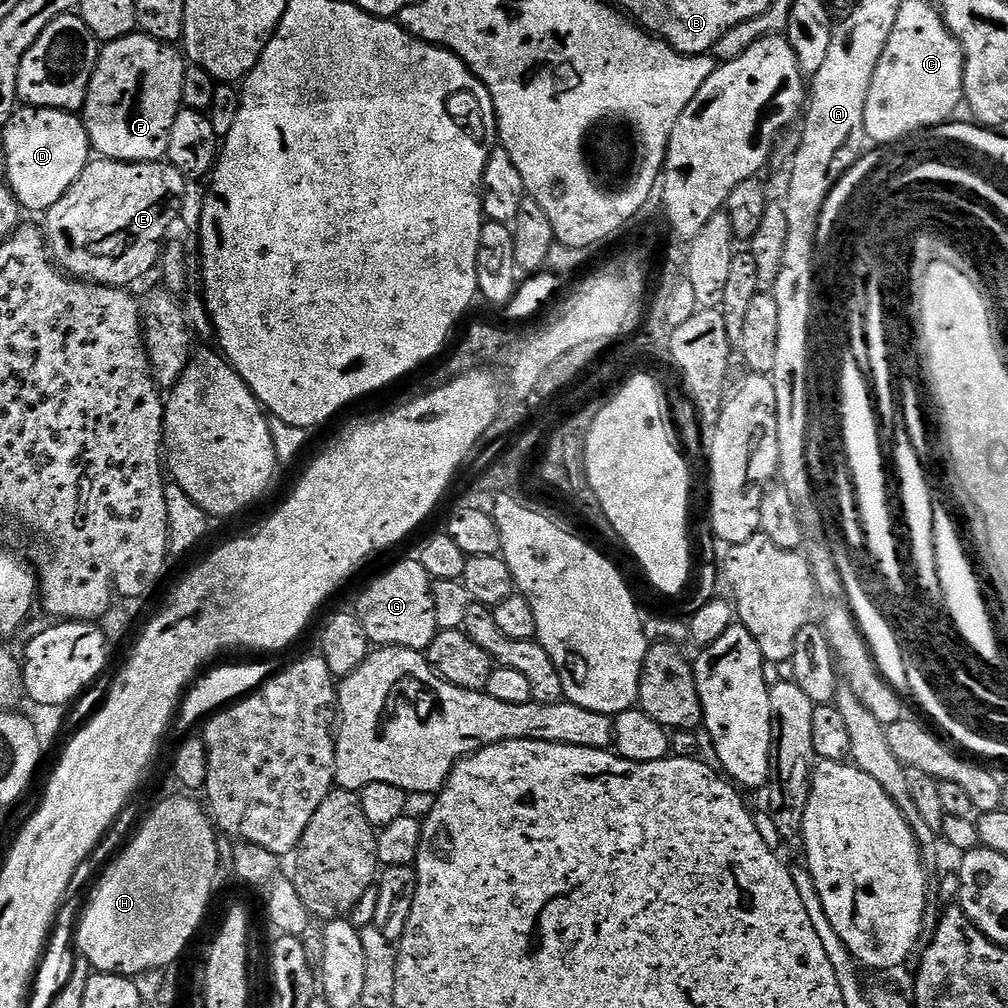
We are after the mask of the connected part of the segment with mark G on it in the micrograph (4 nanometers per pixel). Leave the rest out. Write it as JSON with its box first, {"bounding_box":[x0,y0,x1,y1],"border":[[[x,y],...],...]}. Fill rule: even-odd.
{"bounding_box":[354,559,437,652],"border":[[[419,559],[404,560],[393,566],[389,572],[384,572],[360,596],[360,605],[354,608],[362,626],[366,626],[369,641],[376,646],[391,646],[394,648],[413,648],[415,652],[424,652],[434,642],[437,634],[436,603],[432,597],[434,581],[427,570],[420,565]]]}

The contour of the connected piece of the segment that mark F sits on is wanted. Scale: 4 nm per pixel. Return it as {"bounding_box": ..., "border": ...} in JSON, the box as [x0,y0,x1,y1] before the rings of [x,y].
{"bounding_box":[82,30,186,164],"border":[[[139,30],[131,36],[107,41],[101,47],[82,109],[82,119],[93,153],[105,160],[129,160],[135,164],[163,161],[168,154],[170,126],[174,126],[174,118],[182,107],[185,67],[186,60],[179,47],[156,40],[153,36],[145,36]]]}

